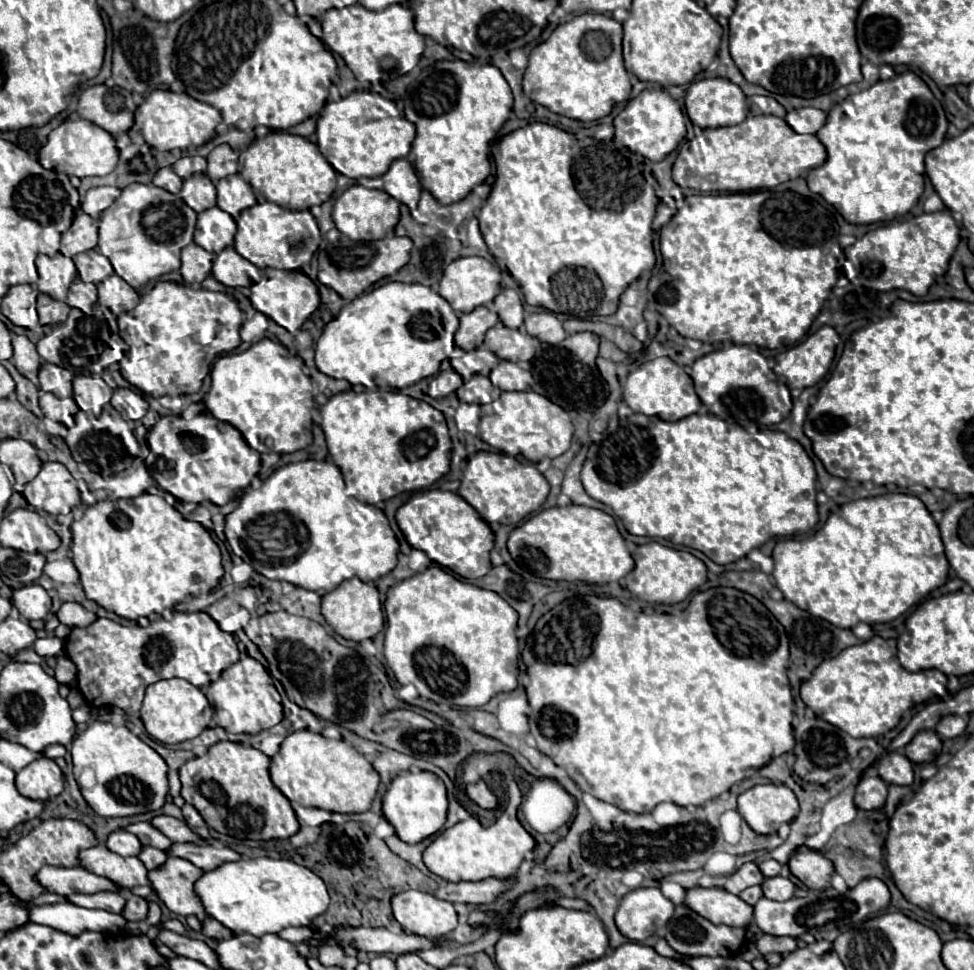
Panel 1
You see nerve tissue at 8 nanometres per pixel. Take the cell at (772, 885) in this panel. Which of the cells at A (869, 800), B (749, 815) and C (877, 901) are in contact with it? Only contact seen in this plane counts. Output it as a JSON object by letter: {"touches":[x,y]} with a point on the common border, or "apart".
{"A":"apart","B":"apart","C":{"touches":[778,900]}}

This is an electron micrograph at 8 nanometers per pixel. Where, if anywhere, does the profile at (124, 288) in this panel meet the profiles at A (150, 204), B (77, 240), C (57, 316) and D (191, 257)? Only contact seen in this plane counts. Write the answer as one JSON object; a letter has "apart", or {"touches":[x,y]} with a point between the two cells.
{"A":{"touches":[127,282]},"B":"apart","C":"apart","D":"apart"}

